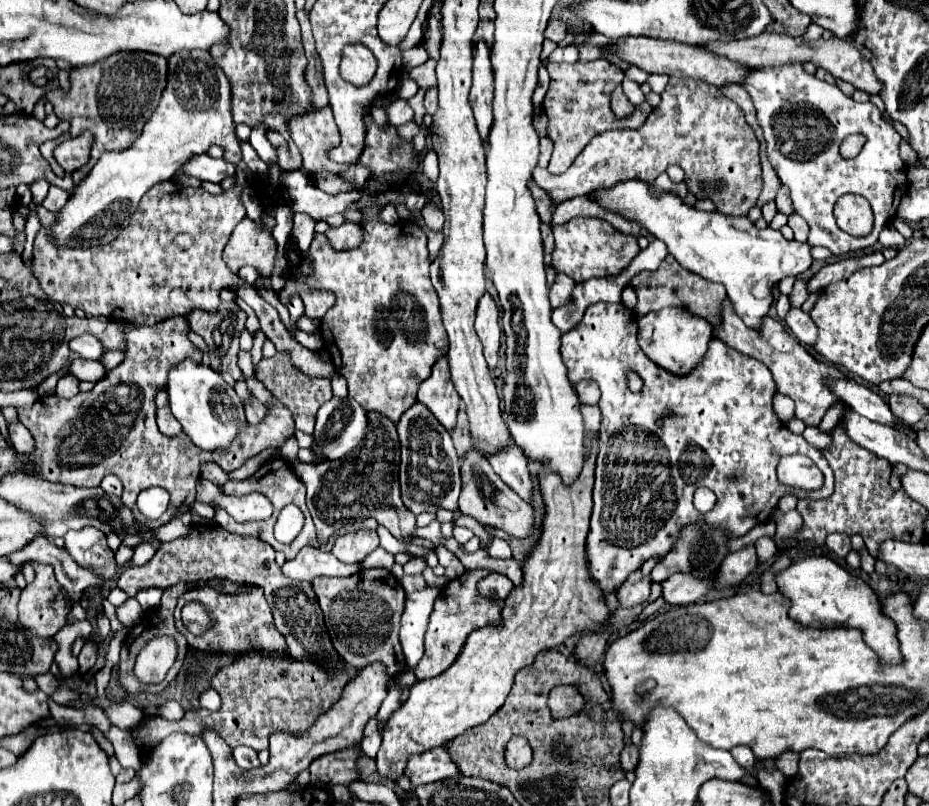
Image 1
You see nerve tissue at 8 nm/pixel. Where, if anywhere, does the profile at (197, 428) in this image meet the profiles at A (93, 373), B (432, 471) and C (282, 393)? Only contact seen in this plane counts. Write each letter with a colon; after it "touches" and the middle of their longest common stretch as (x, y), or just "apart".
A: apart
B: apart
C: apart

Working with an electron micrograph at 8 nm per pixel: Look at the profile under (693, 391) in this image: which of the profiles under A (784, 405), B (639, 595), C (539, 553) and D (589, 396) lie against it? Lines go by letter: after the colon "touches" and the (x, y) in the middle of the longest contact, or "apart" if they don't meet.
A: touches (775, 411)
B: touches (625, 579)
C: touches (590, 520)
D: touches (594, 383)

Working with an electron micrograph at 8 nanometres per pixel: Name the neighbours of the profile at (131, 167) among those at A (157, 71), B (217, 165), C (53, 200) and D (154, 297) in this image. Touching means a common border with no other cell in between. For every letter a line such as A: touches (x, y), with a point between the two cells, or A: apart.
A: touches (142, 128)
B: touches (189, 159)
C: touches (64, 204)
D: touches (114, 238)

